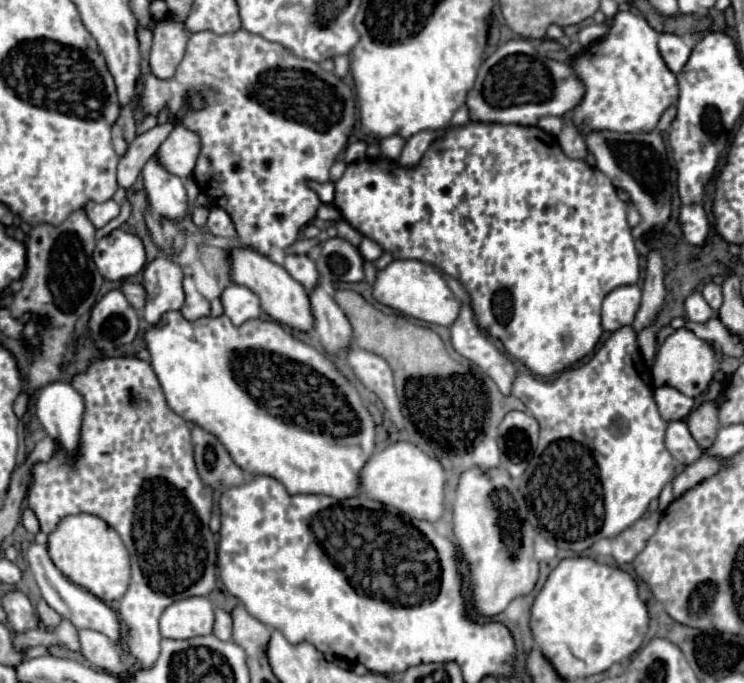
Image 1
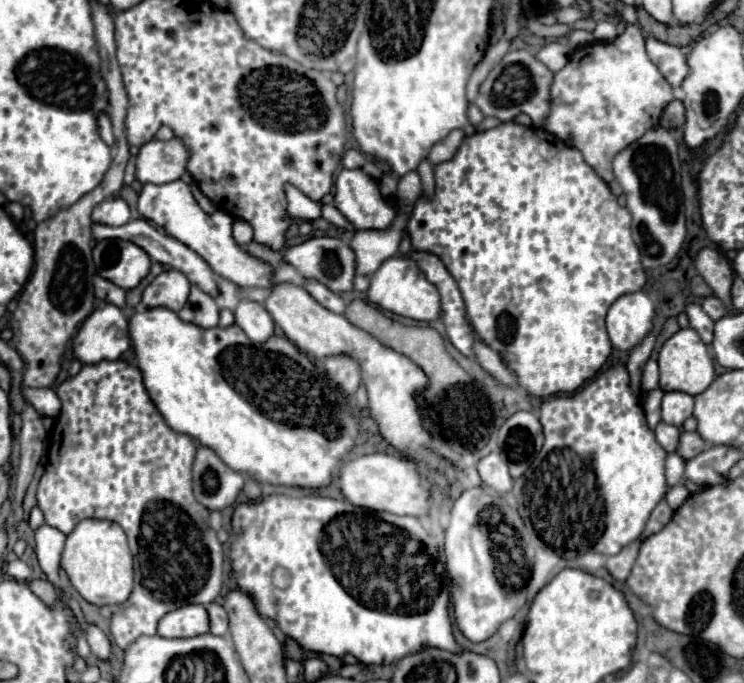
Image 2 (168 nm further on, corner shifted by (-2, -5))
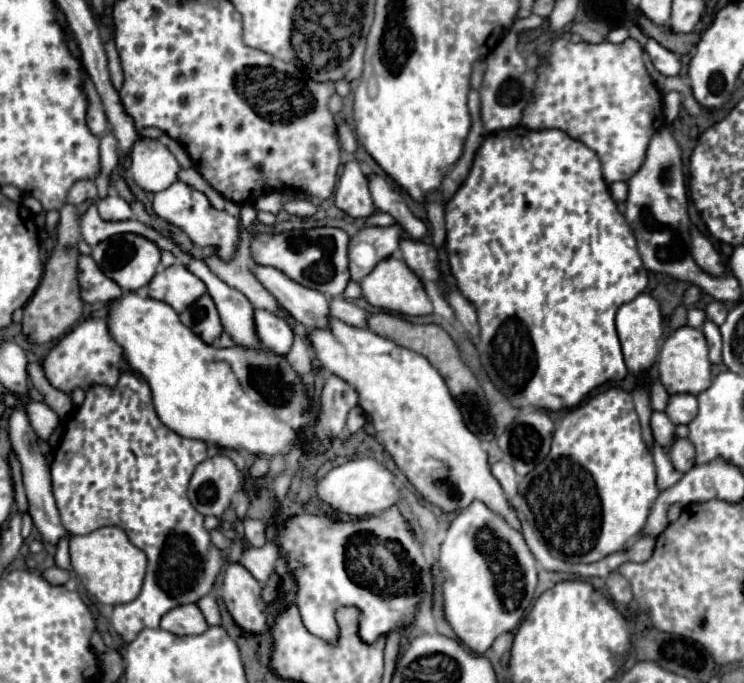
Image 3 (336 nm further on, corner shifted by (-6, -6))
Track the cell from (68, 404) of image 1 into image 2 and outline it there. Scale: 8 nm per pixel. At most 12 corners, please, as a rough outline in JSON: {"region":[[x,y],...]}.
{"region":[[24,388],[42,416],[60,416],[60,398],[52,388]]}

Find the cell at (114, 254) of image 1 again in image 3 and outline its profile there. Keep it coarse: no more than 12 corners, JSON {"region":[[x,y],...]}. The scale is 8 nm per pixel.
{"region":[[136,233],[98,243],[92,259],[124,291],[150,283],[160,249]]}

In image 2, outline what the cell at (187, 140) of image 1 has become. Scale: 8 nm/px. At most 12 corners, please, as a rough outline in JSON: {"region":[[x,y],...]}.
{"region":[[180,138],[146,142],[136,178],[146,184],[180,180],[190,152]]}

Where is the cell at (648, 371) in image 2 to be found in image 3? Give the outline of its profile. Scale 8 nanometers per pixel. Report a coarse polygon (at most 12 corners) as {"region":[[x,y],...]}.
{"region":[[660,381],[652,385],[652,409],[664,411],[668,393]]}

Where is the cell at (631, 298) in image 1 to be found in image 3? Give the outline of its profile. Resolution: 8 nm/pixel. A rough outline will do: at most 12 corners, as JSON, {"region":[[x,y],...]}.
{"region":[[640,293],[616,313],[628,371],[644,375],[662,337],[658,301]]}

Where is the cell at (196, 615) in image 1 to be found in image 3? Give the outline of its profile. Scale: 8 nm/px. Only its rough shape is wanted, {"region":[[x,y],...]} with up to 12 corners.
{"region":[[178,605],[160,627],[174,635],[200,635],[208,623],[198,605]]}

